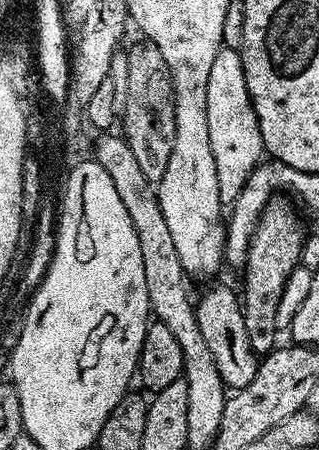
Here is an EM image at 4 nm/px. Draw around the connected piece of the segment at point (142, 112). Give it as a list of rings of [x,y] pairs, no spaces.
[[[141,41],[128,47],[128,89],[126,104],[120,113],[121,134],[132,149],[132,157],[144,172],[148,181],[157,185],[164,177],[164,169],[170,156],[170,140],[174,138],[174,109],[172,96],[174,90],[170,84],[168,61],[160,54],[160,49],[149,41]]]

